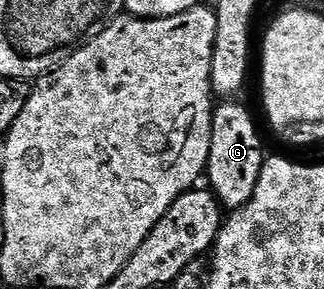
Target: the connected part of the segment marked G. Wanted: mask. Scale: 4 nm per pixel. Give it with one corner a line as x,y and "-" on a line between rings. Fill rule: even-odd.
230,99
215,108
212,143
205,171
205,176
210,177
209,188
226,211
244,208
252,199
252,195
256,195
256,183
260,179
264,160
258,125
254,122
253,115
236,102
237,100

